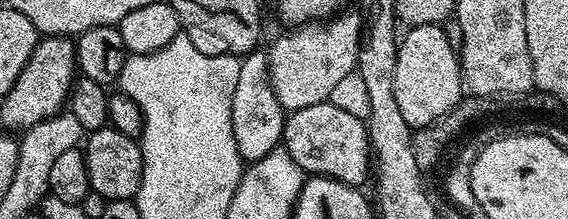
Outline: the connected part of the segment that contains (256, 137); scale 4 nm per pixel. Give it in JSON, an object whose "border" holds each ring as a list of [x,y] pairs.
{"border":[[[255,50],[245,53],[241,62],[240,78],[236,78],[236,90],[232,94],[232,132],[236,134],[236,146],[243,161],[253,162],[281,145],[288,113],[280,106],[270,85],[269,55]]]}

